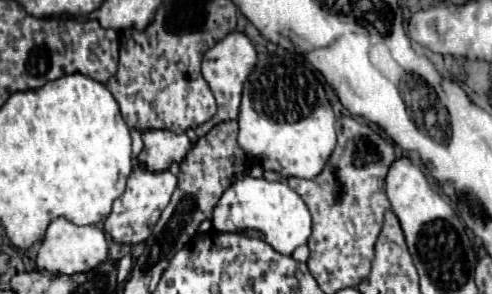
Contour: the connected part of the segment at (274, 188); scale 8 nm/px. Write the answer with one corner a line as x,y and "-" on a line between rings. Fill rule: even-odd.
245,178
231,184
213,212
213,228
219,232
259,230
265,242
281,254
293,254
301,244
307,244
311,236
311,214
301,196
287,186
287,182
269,182
265,178

